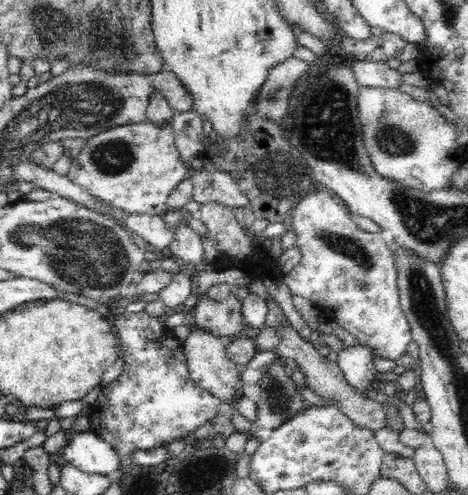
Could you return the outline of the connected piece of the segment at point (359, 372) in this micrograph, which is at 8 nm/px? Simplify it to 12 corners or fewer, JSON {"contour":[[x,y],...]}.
{"contour":[[358,341],[345,347],[337,365],[362,396],[376,387],[374,356]]}

